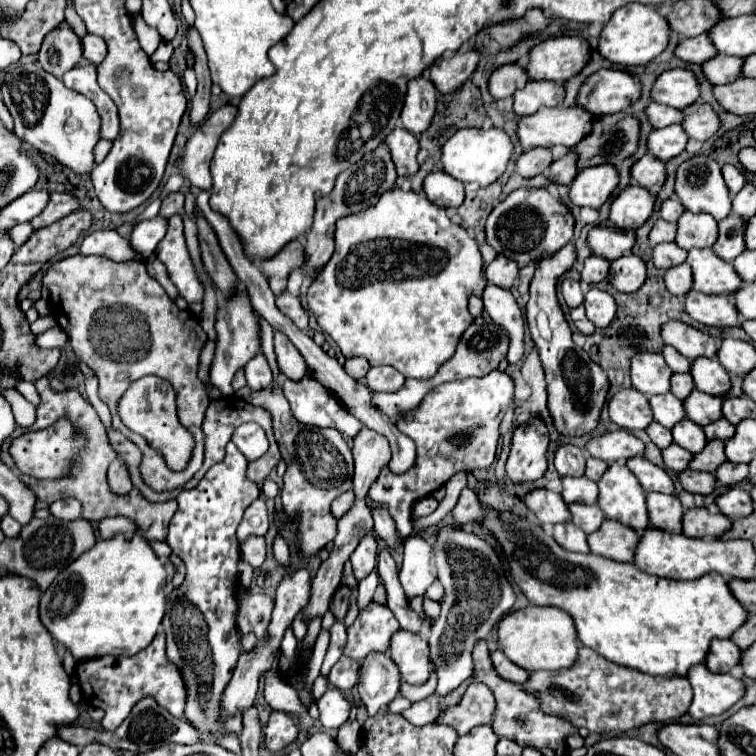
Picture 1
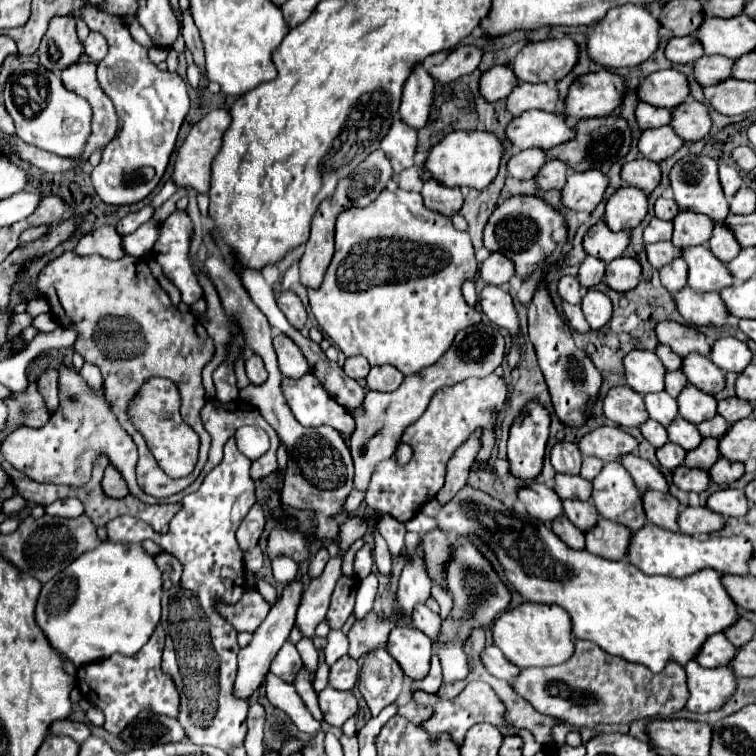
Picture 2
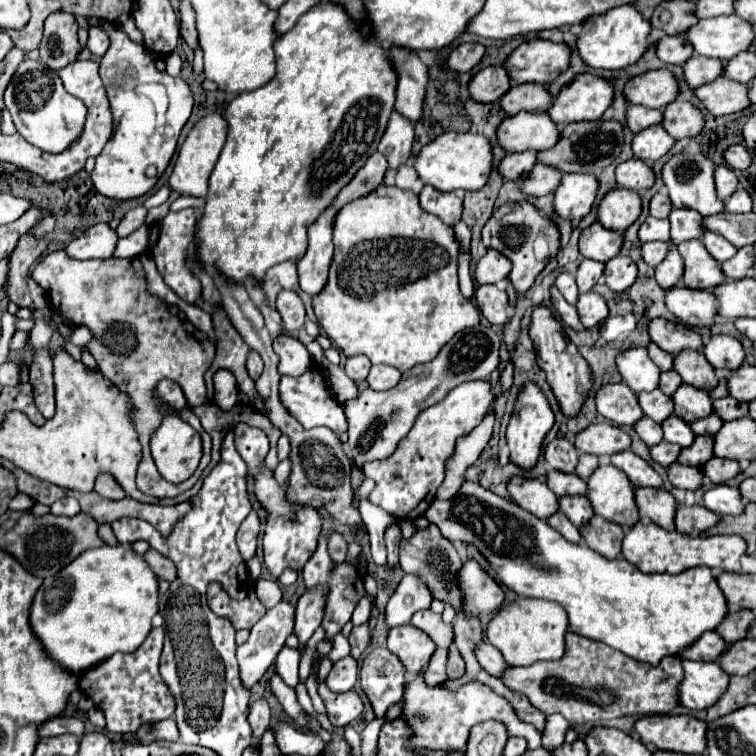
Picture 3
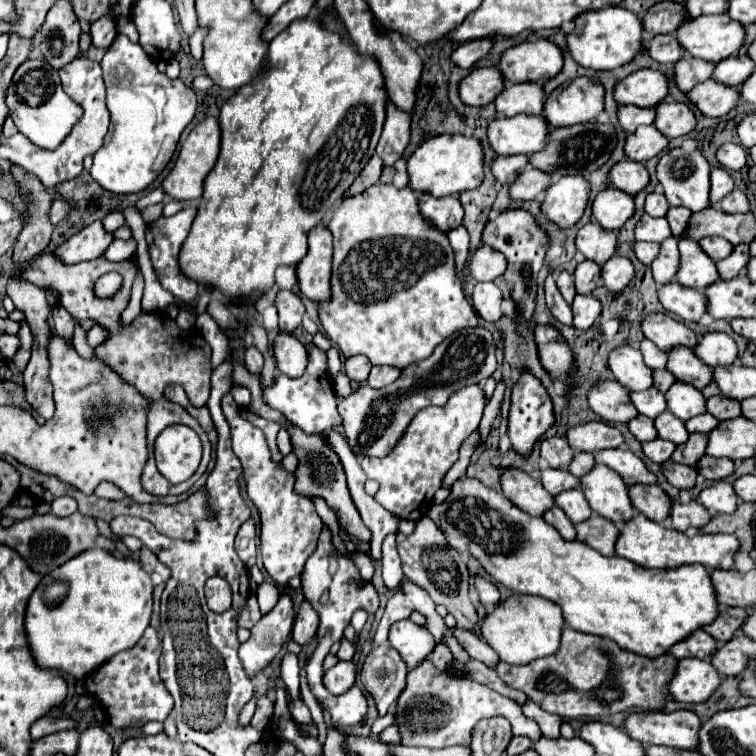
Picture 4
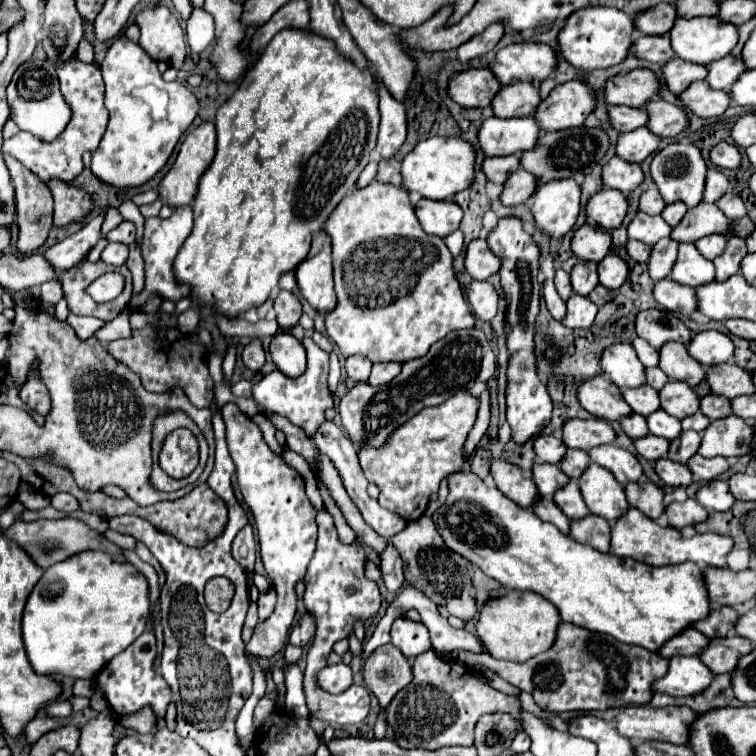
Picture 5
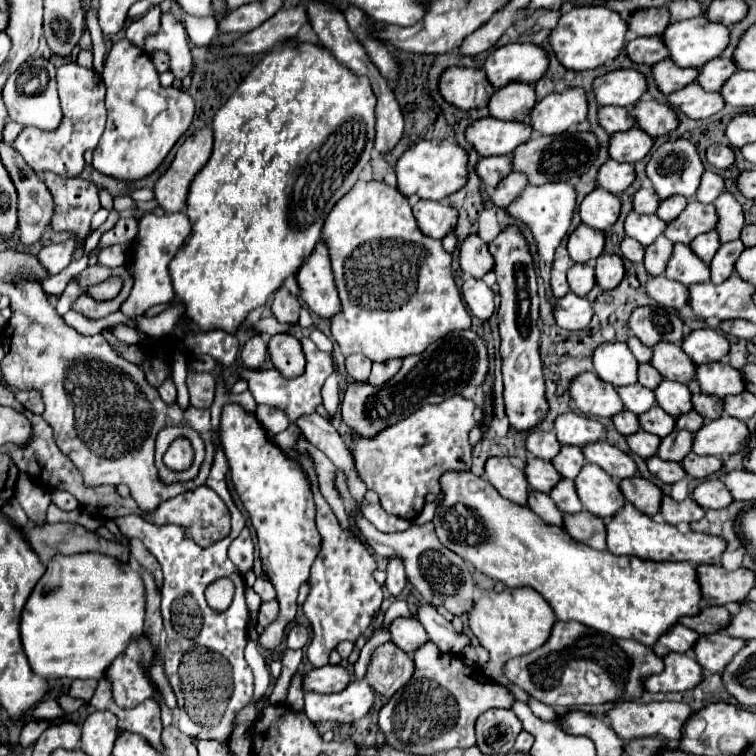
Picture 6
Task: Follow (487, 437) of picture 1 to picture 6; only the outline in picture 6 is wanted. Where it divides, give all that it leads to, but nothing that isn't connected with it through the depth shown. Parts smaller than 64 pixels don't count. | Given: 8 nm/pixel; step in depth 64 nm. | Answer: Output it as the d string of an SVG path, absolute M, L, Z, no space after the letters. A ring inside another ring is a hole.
M452 396L444 400L442 404L428 404L422 410L414 412L406 420L400 420L400 424L394 424L392 428L386 428L376 436L376 440L356 440L354 446L354 458L356 458L356 468L366 482L370 490L376 490L380 494L380 504L388 514L414 520L422 508L424 508L424 498L430 490L434 494L440 492L440 476L450 470L470 470L472 464L472 446L468 442L470 430L476 426L474 418L476 404L464 396Z

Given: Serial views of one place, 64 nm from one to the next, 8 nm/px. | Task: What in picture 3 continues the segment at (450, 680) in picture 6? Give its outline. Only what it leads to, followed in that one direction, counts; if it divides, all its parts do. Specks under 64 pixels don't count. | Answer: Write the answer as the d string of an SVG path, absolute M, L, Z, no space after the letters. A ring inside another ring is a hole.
M422 674L416 676L416 680L406 688L404 694L404 716L408 724L414 730L412 744L418 748L428 750L462 750L468 740L468 732L474 724L486 722L486 720L498 720L506 726L508 736L522 736L528 740L528 750L540 748L540 734L532 724L524 724L518 720L516 712L512 712L512 706L498 696L492 688L480 684L480 682L468 682L460 690L450 692L444 686L430 688L424 684Z

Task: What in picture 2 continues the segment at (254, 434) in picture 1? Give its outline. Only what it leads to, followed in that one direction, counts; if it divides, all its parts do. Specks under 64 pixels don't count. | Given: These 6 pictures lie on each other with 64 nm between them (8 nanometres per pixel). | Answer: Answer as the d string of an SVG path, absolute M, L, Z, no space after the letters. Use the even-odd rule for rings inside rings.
M242 426L234 434L238 450L250 458L256 460L268 450L268 434L262 428L256 426Z

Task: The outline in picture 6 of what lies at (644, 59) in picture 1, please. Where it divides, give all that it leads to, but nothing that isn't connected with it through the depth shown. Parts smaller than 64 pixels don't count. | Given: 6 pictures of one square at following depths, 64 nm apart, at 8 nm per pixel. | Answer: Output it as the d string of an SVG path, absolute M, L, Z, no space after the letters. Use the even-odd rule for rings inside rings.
M574 6L562 14L558 26L550 34L550 44L556 58L568 70L590 70L618 58L626 42L626 30L626 20L606 6Z

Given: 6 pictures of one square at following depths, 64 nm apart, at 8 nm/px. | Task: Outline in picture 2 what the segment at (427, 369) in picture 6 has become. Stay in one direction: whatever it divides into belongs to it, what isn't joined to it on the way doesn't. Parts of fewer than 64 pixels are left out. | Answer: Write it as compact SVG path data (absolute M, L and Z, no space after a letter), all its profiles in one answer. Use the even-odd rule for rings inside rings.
M484 316L478 324L462 330L456 336L454 346L444 354L444 358L440 358L432 368L426 368L422 372L422 376L404 378L400 388L394 390L394 392L380 394L380 392L370 390L368 396L364 398L364 410L352 412L354 420L356 420L356 430L350 438L352 460L354 460L354 466L356 466L354 488L356 490L368 488L368 482L374 474L376 464L394 456L396 444L402 438L404 428L420 418L420 414L428 406L430 396L434 396L436 390L440 390L444 386L452 386L456 382L462 382L470 376L484 378L488 374L492 374L502 364L504 350L506 350L506 338L504 338L502 330L498 326L494 326L492 322L488 322L486 316Z

